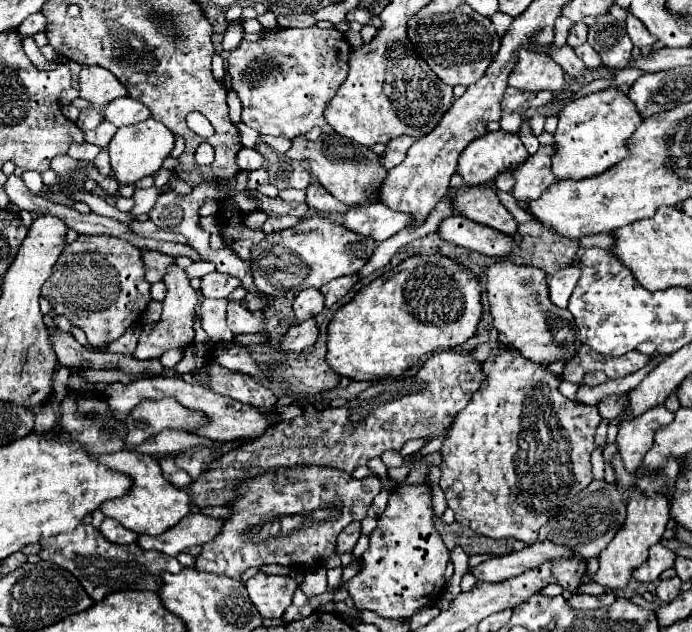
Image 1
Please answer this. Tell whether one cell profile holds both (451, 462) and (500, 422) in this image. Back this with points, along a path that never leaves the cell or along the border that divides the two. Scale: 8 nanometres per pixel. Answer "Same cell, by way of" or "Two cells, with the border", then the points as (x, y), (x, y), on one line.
Same cell, by way of (461, 456), (490, 430)

